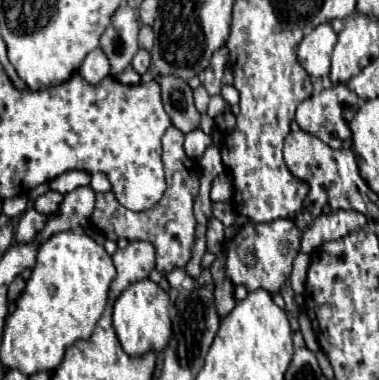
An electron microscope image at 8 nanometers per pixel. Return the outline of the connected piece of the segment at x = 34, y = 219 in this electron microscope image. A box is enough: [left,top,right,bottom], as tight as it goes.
[16,208,48,244]

